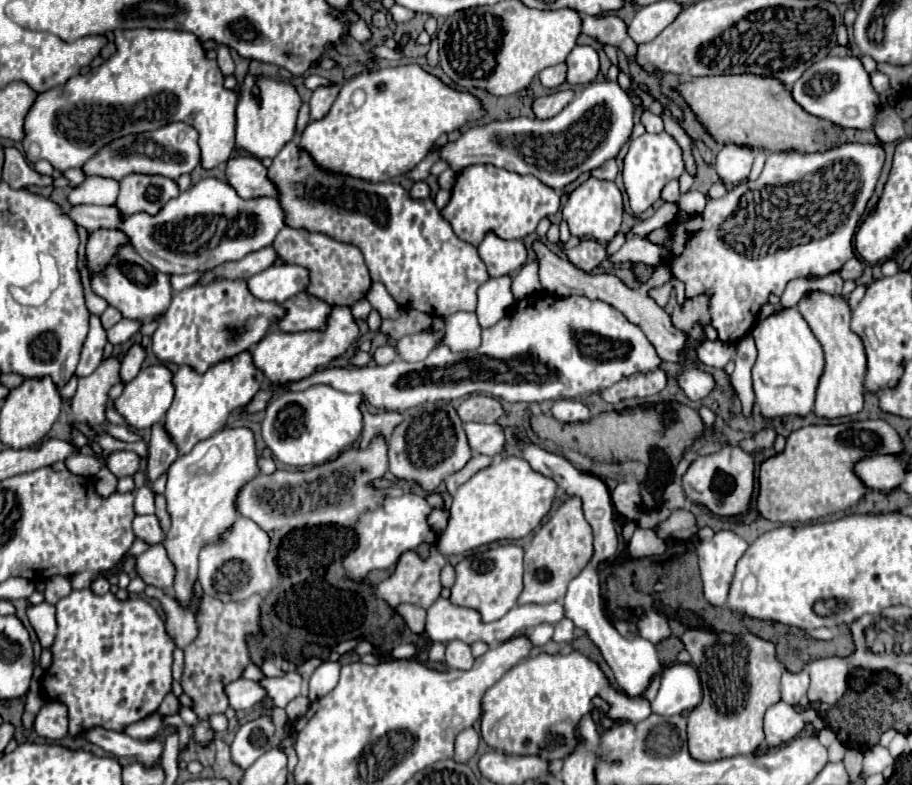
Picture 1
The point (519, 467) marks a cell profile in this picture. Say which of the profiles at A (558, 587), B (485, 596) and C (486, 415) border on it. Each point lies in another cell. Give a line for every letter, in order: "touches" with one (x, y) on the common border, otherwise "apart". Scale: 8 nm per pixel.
A: touches (542, 522)
B: touches (494, 544)
C: apart

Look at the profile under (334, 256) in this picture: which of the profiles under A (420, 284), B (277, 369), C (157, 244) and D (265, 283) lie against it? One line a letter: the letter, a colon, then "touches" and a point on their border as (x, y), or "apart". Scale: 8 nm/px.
A: touches (339, 242)
B: touches (342, 305)
C: touches (277, 234)
D: touches (305, 268)

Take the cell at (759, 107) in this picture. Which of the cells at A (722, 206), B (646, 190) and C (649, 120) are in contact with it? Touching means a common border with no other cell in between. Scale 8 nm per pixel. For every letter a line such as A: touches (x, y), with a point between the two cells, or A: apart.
A: touches (817, 152)
B: apart
C: apart

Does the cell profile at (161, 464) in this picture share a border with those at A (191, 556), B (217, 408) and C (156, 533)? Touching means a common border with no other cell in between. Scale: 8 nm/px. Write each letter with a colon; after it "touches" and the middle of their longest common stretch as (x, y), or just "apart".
A: touches (171, 464)
B: touches (171, 439)
C: apart

